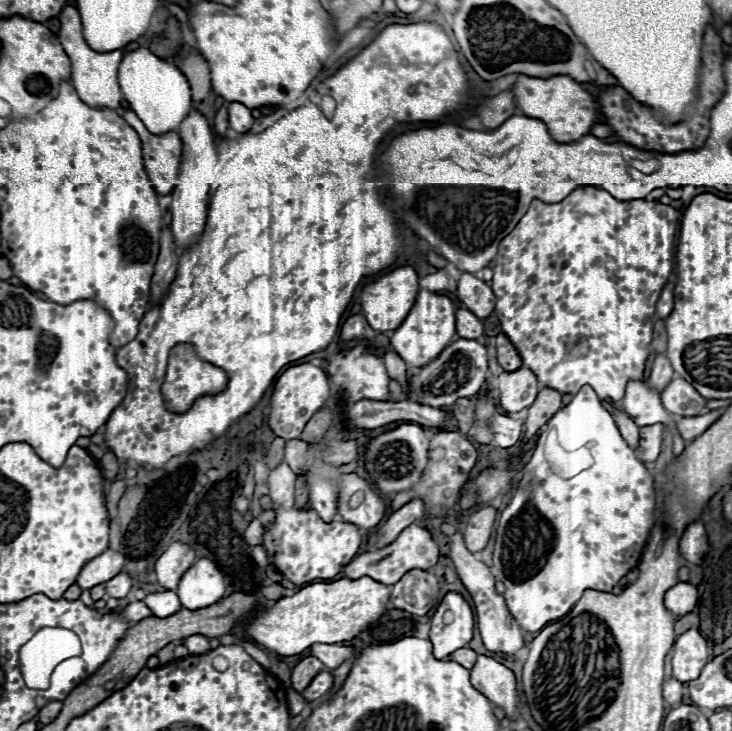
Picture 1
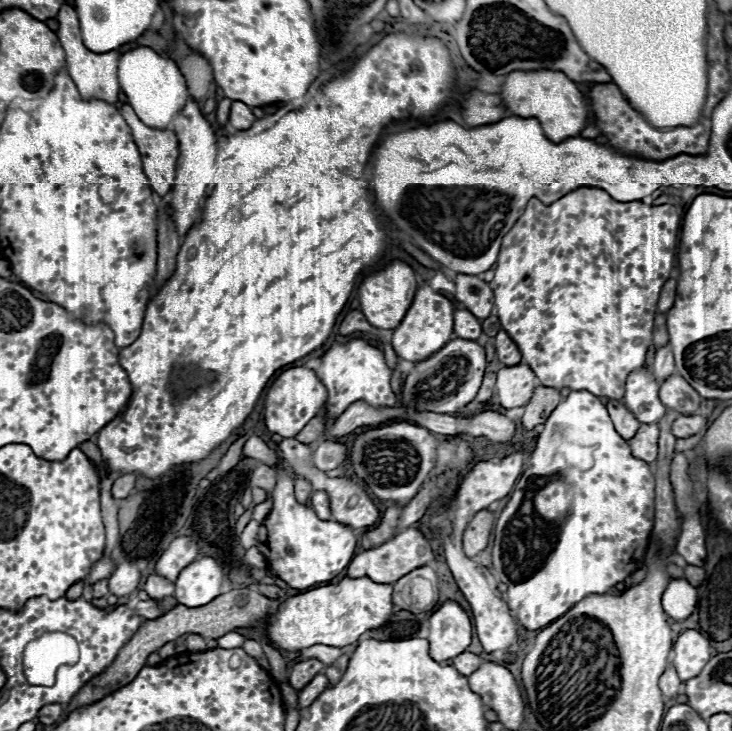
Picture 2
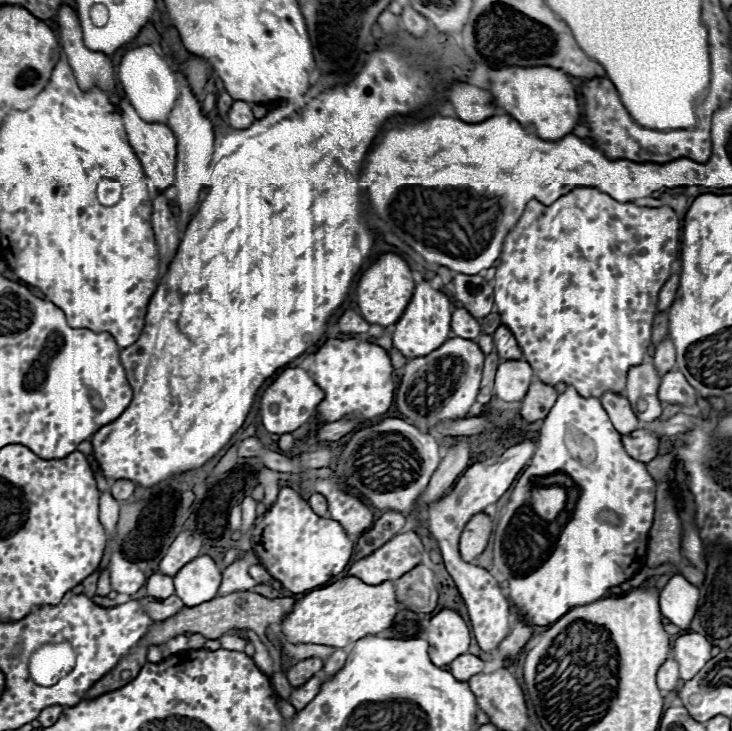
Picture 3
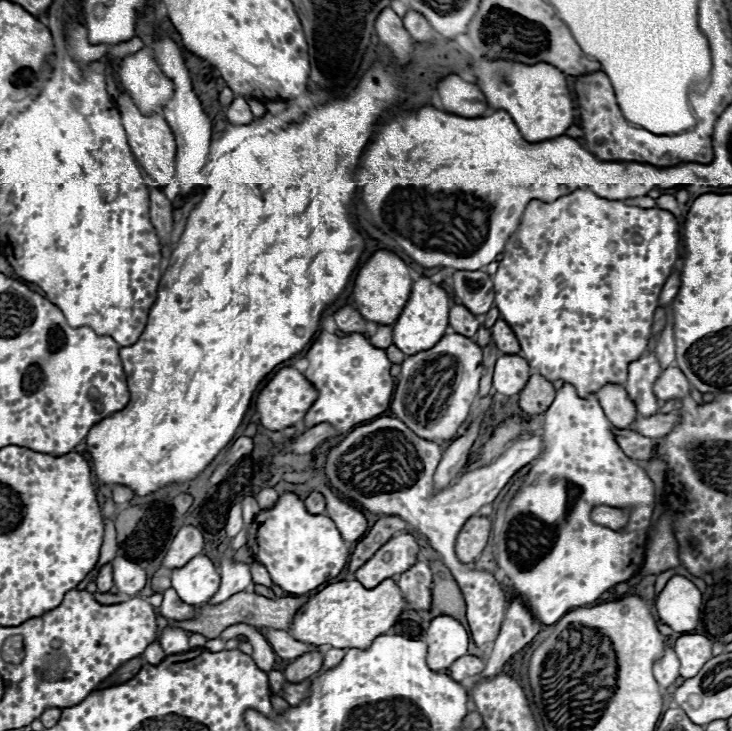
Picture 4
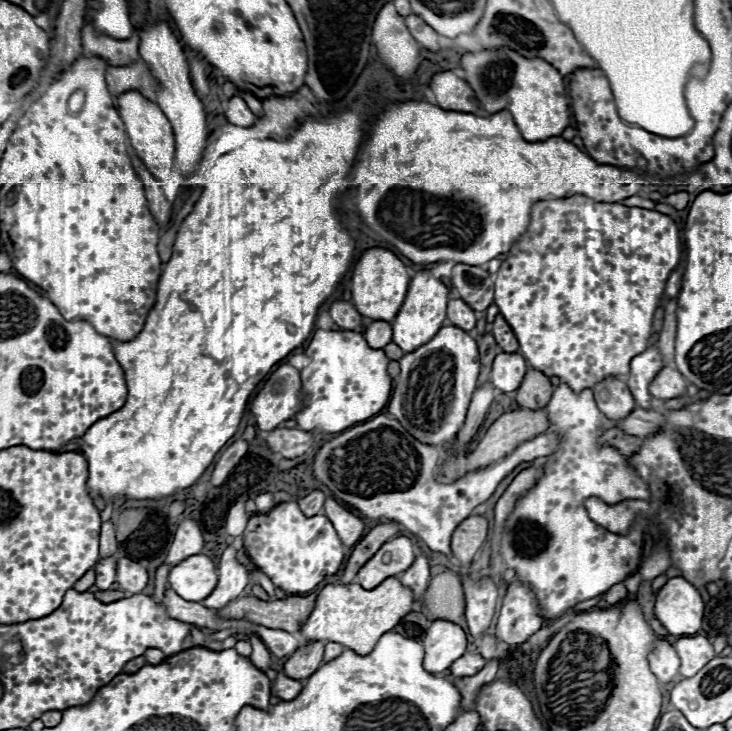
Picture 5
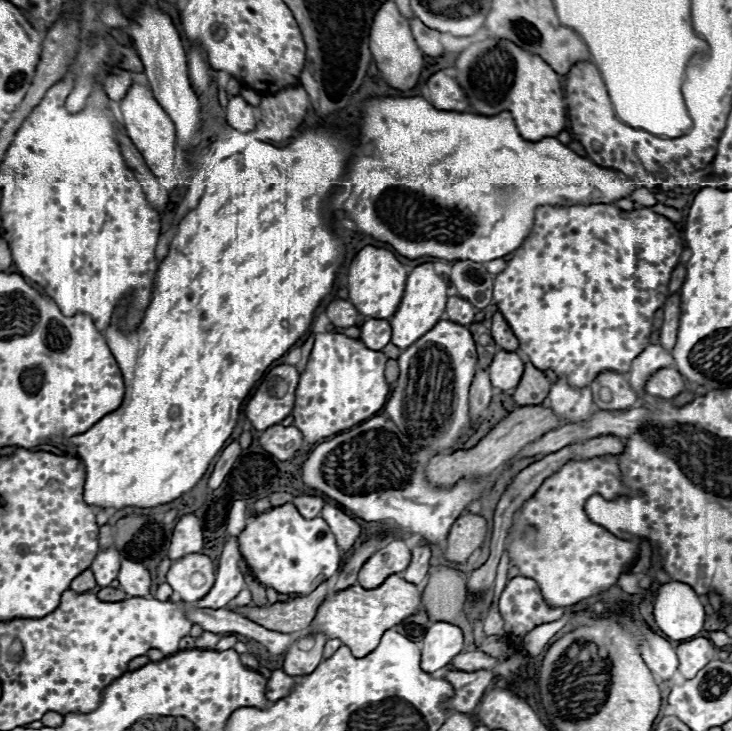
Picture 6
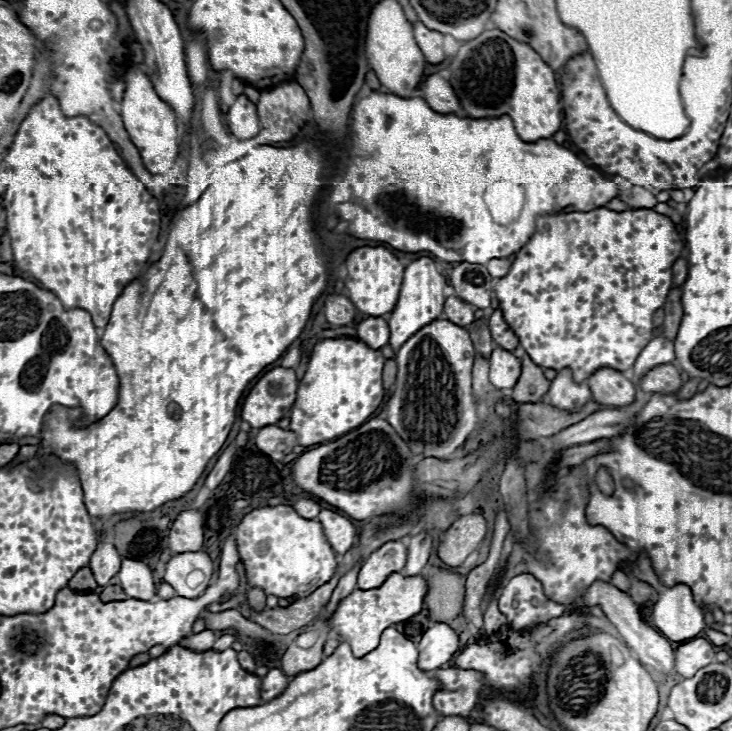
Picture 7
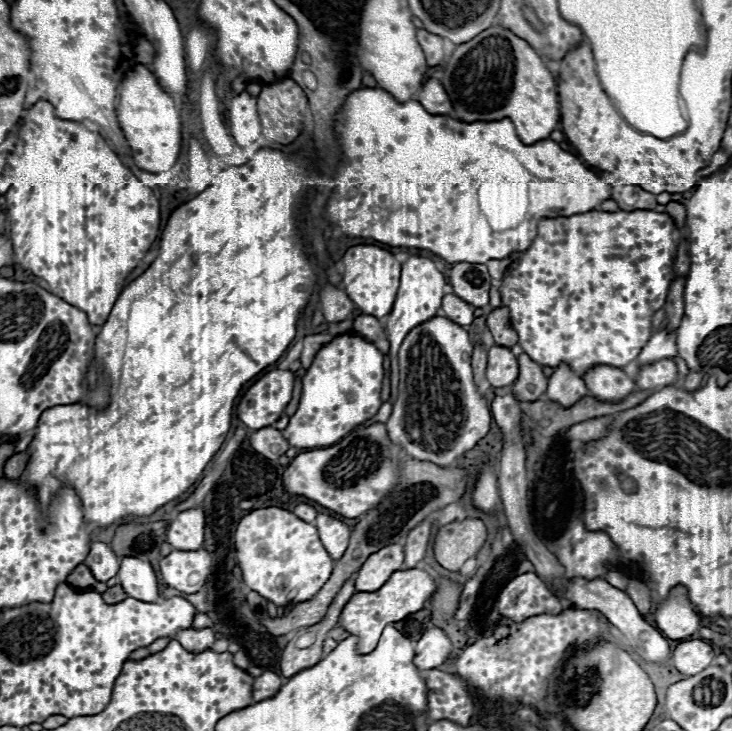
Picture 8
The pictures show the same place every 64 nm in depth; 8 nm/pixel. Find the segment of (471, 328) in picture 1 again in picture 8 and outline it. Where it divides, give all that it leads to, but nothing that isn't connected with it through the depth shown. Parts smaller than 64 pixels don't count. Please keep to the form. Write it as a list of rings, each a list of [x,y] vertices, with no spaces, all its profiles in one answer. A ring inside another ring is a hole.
[[[444,294],[442,310],[452,322],[456,322],[460,326],[466,326],[466,324],[470,324],[474,320],[474,314],[472,314],[474,308],[468,302],[464,302],[458,296],[454,296],[454,294]]]

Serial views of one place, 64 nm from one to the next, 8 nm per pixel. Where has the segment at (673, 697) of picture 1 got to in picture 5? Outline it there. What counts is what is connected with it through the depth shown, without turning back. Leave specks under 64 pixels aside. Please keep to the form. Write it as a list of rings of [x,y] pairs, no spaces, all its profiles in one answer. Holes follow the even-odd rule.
[[[656,640],[652,652],[648,652],[648,664],[650,664],[652,672],[656,674],[656,678],[662,684],[668,684],[678,674],[680,658],[670,642]]]

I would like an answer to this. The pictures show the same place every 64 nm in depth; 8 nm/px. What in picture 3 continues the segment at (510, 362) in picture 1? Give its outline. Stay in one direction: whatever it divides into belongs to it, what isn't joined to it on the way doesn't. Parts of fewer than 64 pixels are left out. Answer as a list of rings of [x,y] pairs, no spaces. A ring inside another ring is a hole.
[[[500,324],[492,336],[494,336],[496,352],[498,352],[498,356],[502,360],[518,360],[518,358],[522,358],[522,352],[520,352],[520,346],[518,346],[516,338],[512,336],[512,332],[504,324]]]

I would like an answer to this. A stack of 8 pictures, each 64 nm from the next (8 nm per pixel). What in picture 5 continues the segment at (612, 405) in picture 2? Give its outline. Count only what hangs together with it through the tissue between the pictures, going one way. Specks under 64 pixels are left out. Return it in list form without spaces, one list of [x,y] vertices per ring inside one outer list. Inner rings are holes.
[[[604,378],[592,388],[592,392],[600,412],[610,420],[626,418],[626,414],[636,406],[626,382],[620,378]]]

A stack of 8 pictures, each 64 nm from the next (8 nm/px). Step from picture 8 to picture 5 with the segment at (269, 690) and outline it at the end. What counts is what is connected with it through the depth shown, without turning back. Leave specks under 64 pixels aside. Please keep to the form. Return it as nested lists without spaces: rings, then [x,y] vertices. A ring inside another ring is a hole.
[[[278,672],[276,680],[272,684],[270,694],[276,696],[276,698],[280,698],[280,700],[292,700],[292,698],[298,696],[298,692],[302,690],[302,686],[304,686],[304,680],[292,680],[284,672]]]

